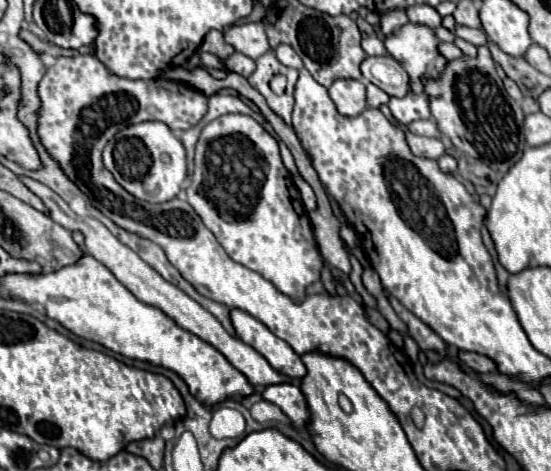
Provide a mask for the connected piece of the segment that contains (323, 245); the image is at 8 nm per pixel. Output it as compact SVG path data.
M327 197L317 199L317 209L309 215L309 219L323 259L347 275L351 271L349 255L343 249L343 241L339 237L339 221L333 217Z

